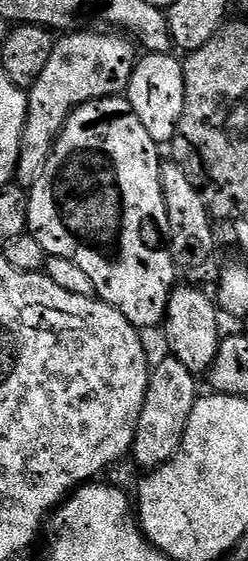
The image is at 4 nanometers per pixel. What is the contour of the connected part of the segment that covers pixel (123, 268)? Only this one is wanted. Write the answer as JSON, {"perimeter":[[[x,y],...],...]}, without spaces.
{"perimeter":[[[126,96],[102,97],[96,101],[90,101],[73,110],[67,122],[63,124],[63,130],[59,132],[59,138],[56,139],[55,146],[51,148],[51,154],[45,163],[45,171],[41,171],[37,183],[29,190],[27,198],[29,203],[27,232],[33,235],[33,239],[37,239],[37,243],[41,243],[41,247],[45,247],[48,257],[60,257],[77,263],[77,267],[81,267],[81,271],[89,275],[89,283],[93,283],[95,288],[95,297],[106,305],[119,309],[121,315],[125,315],[125,319],[129,319],[129,323],[140,331],[155,329],[158,325],[160,328],[164,324],[171,291],[177,284],[177,274],[169,244],[169,215],[165,211],[165,195],[161,191],[163,170],[161,160],[159,161],[159,149],[160,146],[149,135],[149,131],[145,131],[141,119],[137,119]]]}

